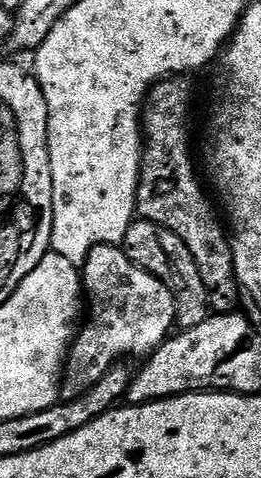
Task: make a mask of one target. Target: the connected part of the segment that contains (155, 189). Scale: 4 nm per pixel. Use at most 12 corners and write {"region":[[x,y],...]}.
{"region":[[184,77],[148,92],[136,214],[182,237],[209,308],[240,303],[192,164]]}

